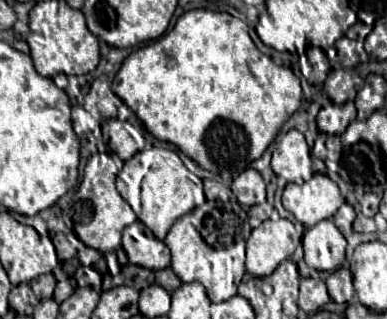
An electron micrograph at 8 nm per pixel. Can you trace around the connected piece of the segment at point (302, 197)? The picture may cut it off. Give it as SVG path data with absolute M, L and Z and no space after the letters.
M313 174L309 182L287 184L283 190L283 206L307 228L331 218L343 202L339 186L325 174Z

